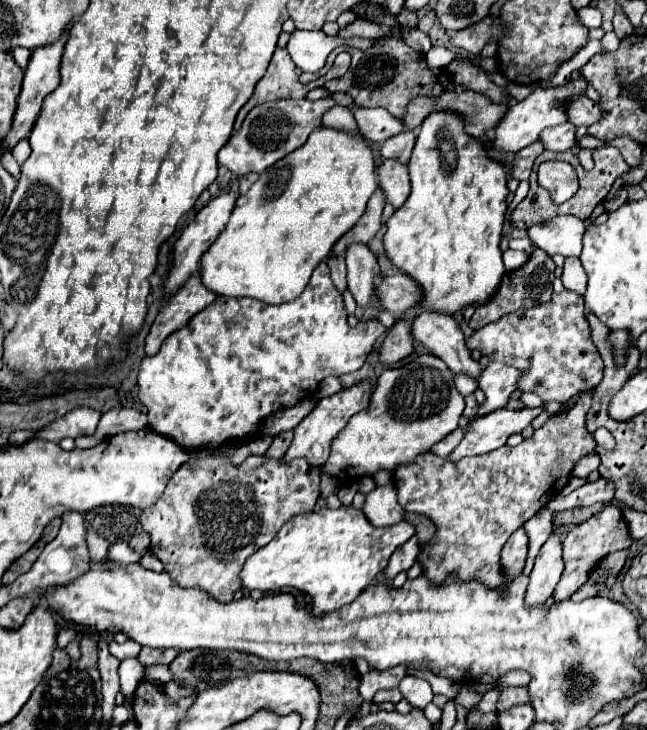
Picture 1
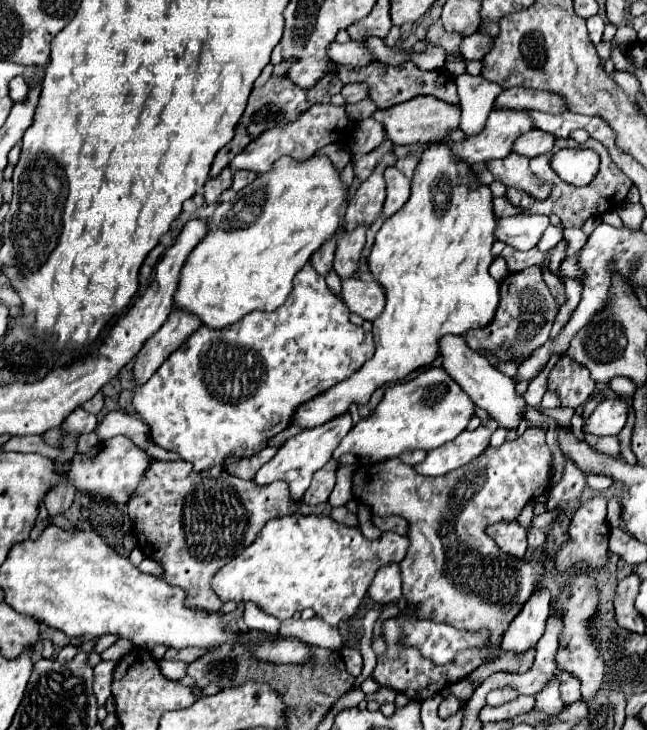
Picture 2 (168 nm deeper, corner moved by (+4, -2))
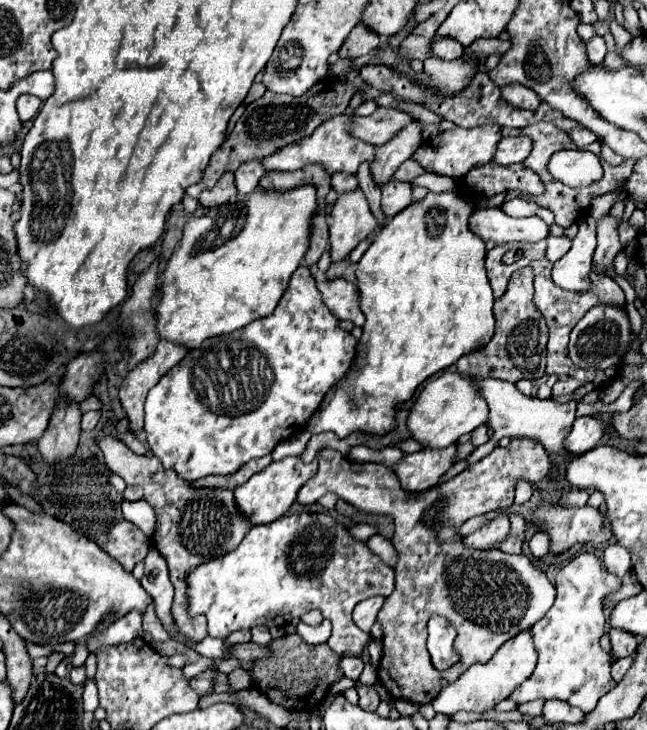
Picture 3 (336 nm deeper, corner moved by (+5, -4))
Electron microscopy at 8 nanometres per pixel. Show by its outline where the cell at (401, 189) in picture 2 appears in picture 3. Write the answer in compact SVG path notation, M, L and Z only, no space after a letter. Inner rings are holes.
M388 181L382 189L382 213L386 219L394 217L412 203L412 185L406 181Z

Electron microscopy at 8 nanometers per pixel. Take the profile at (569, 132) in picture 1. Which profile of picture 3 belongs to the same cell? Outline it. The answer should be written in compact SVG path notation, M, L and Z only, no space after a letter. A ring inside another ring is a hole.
M504 137L498 143L498 151L494 155L496 163L512 165L524 161L532 153L532 139L530 137Z

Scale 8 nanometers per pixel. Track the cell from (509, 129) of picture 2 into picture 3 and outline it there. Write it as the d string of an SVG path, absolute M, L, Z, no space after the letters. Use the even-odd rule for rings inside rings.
M480 125L480 127L472 127L472 129L452 127L444 133L440 133L438 137L426 141L412 155L412 159L416 159L426 171L446 175L446 177L464 177L472 167L486 165L494 159L494 153L496 153L500 139L502 139L502 127L500 125Z

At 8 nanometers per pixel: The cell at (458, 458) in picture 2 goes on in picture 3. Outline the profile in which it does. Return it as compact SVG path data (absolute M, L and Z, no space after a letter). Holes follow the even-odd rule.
M458 445L444 447L444 451L418 451L406 455L396 467L396 475L404 489L424 491L440 481L440 477L454 465Z

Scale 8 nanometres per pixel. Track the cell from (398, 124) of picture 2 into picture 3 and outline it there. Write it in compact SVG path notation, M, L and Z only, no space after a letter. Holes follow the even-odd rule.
M378 107L368 117L352 119L352 135L364 139L370 145L384 145L410 123L416 123L410 113L394 107Z

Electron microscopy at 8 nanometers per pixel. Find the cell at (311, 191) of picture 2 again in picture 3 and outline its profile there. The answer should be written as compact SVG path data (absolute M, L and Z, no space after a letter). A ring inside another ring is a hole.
M308 183L288 191L256 189L248 201L226 203L224 207L210 209L204 217L188 221L184 227L184 237L162 273L162 301L156 309L160 337L192 349L200 347L208 337L232 333L254 319L268 317L310 247L312 219L316 213L316 187Z

